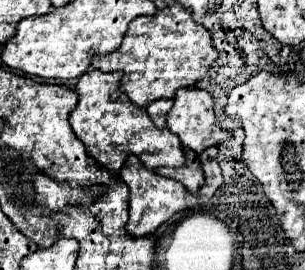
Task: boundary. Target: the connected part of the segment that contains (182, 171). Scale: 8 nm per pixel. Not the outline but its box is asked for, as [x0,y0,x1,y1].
[156,150,204,194]

